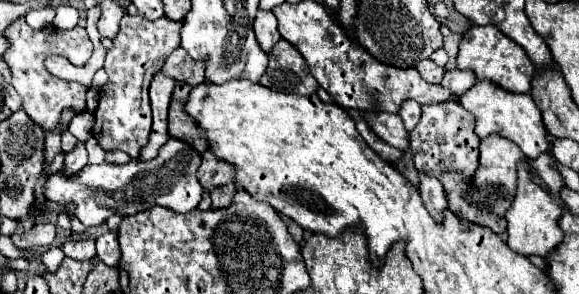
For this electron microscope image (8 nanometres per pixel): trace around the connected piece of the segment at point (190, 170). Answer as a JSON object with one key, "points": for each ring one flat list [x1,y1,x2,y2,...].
{"points":[[170,138,168,144,160,148,160,154,150,162,130,160,128,164,88,164,74,176,56,172,48,178,44,196,60,206,72,202,74,214,84,226,98,226,106,222,114,212,128,216,152,206,174,208,174,212,190,212,200,204,202,196,202,184,196,176,200,162,202,156,198,156,192,144]]}

